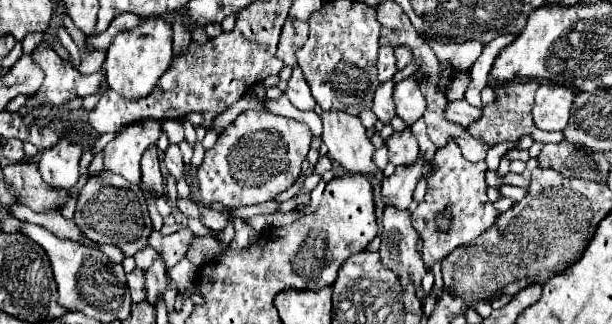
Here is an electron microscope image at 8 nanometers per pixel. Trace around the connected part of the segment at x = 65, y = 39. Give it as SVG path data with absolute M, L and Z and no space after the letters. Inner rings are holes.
M64 27L58 30L58 38L63 47L70 53L71 63L76 69L80 65L80 55L78 47L73 42L72 38Z

